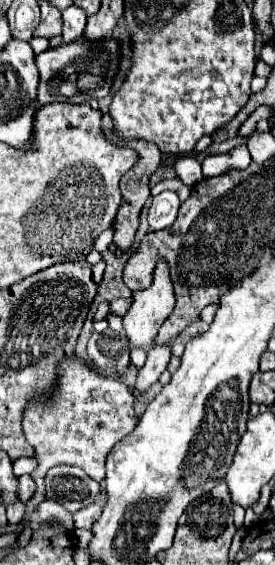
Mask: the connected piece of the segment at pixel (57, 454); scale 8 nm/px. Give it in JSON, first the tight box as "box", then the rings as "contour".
{"box":[23,355,137,513],"contour":[[[69,355],[61,361],[57,381],[43,393],[43,397],[47,397],[43,403],[41,397],[31,397],[23,413],[23,433],[35,449],[35,459],[39,463],[31,473],[37,483],[37,493],[25,503],[26,513],[33,512],[46,499],[45,473],[55,465],[81,467],[93,481],[101,483],[105,479],[105,459],[109,451],[137,425],[133,391],[123,381],[87,367],[77,355]]]}

